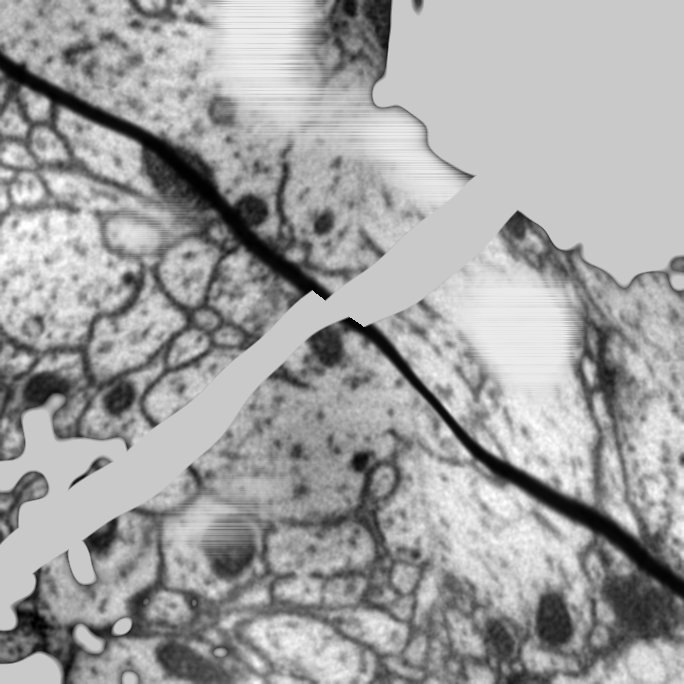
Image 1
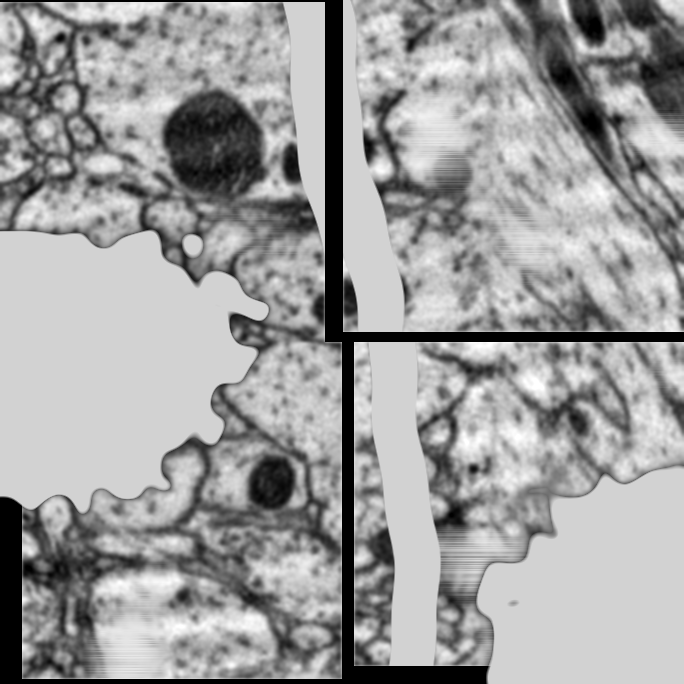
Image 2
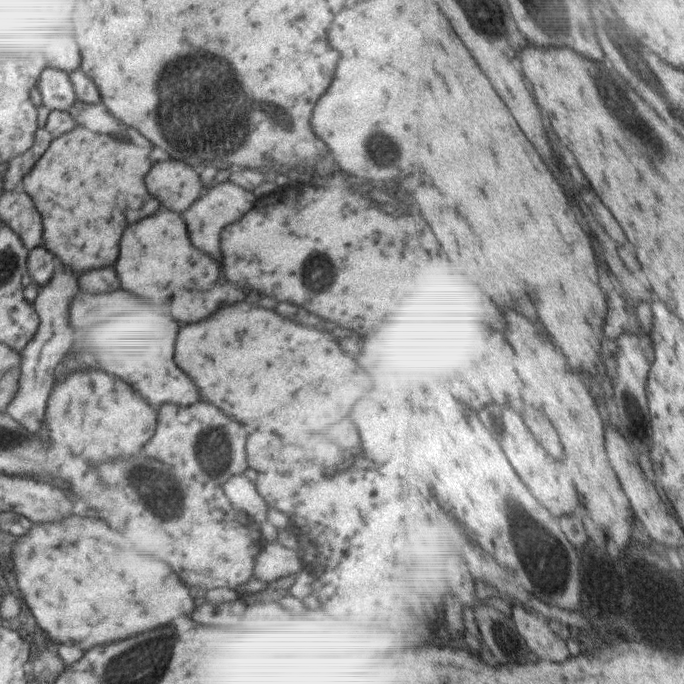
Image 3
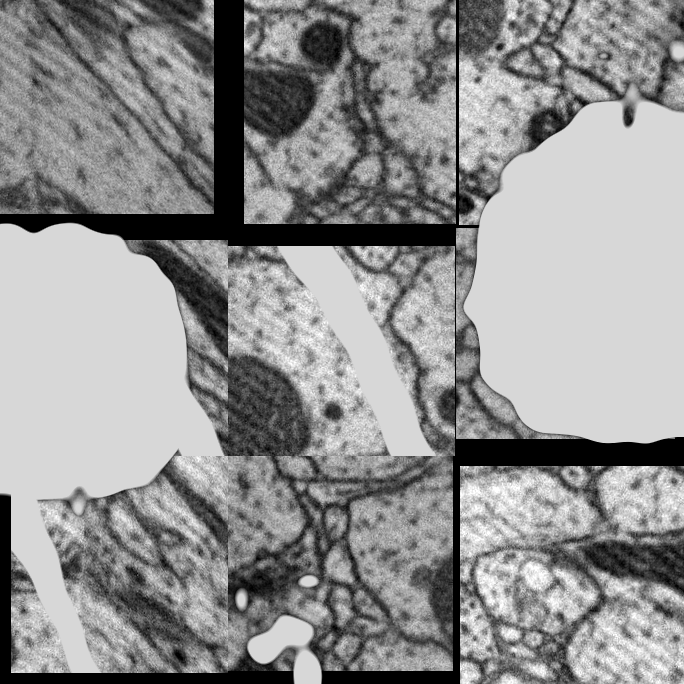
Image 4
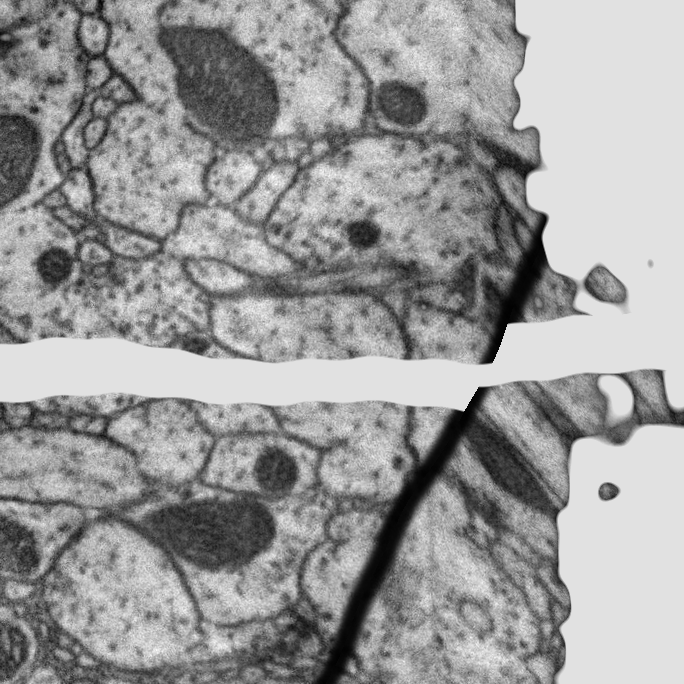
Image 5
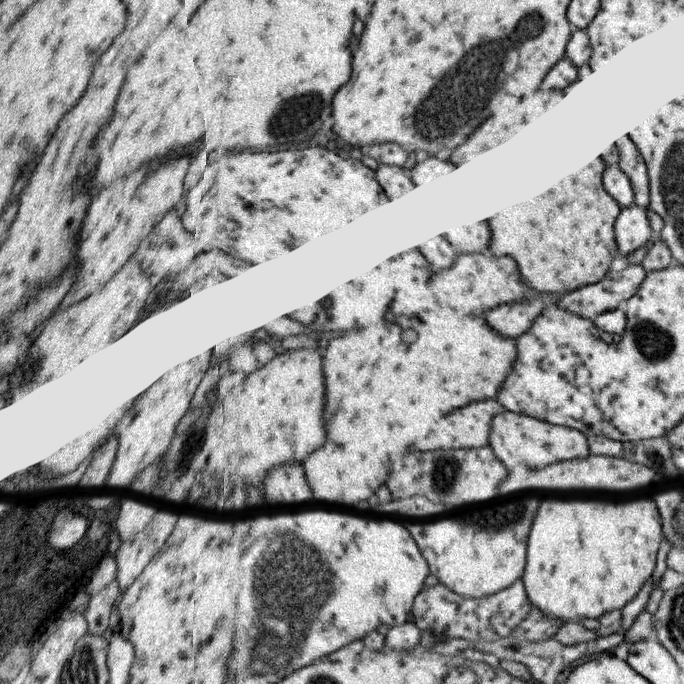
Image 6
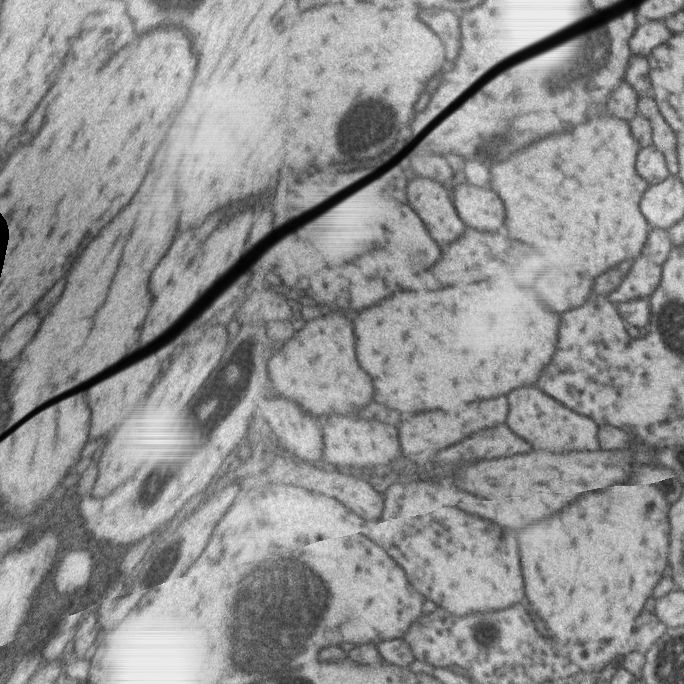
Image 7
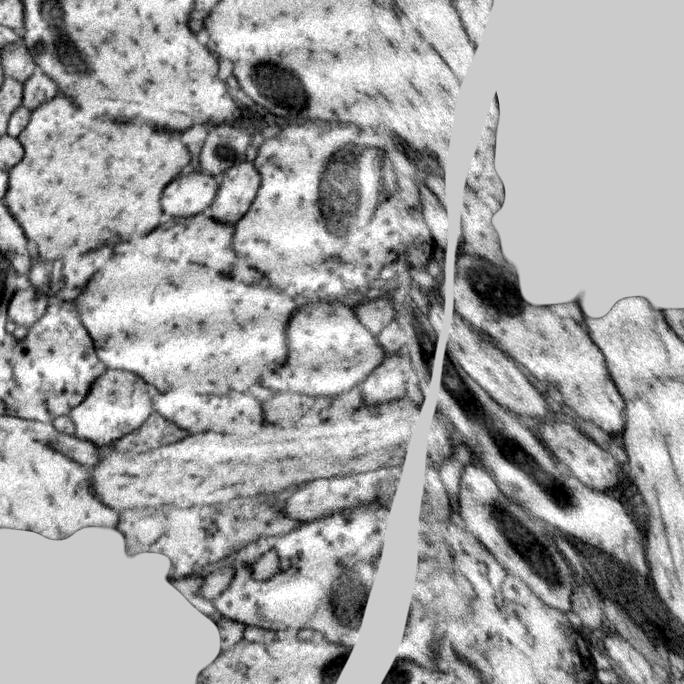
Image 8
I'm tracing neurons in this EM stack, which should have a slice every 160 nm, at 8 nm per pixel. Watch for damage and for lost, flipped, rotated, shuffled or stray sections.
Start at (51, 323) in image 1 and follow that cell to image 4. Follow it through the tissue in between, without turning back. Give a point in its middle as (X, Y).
(625, 23)

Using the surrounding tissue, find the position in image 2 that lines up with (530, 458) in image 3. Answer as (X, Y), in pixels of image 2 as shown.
(614, 447)

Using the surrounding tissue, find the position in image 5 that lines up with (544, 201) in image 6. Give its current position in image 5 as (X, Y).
(160, 139)

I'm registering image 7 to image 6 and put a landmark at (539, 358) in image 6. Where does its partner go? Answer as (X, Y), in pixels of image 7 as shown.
(564, 351)

